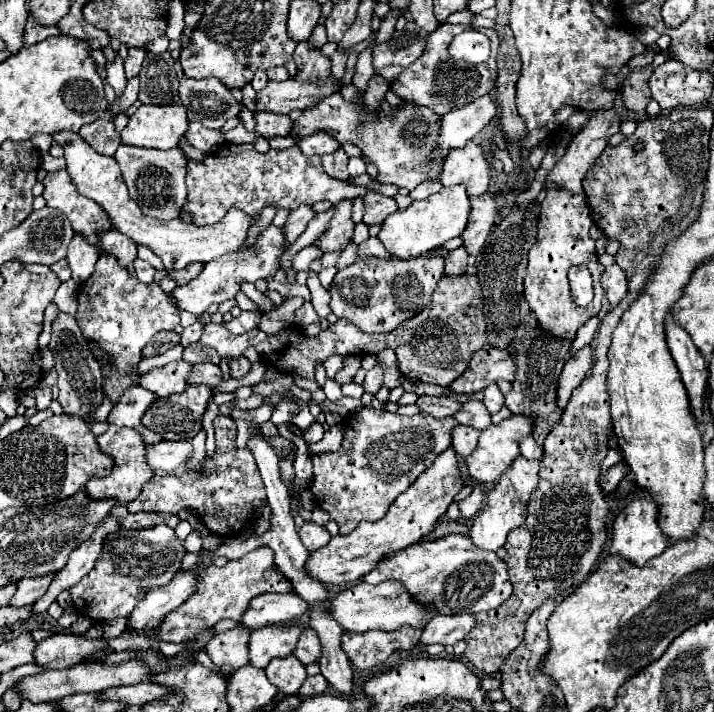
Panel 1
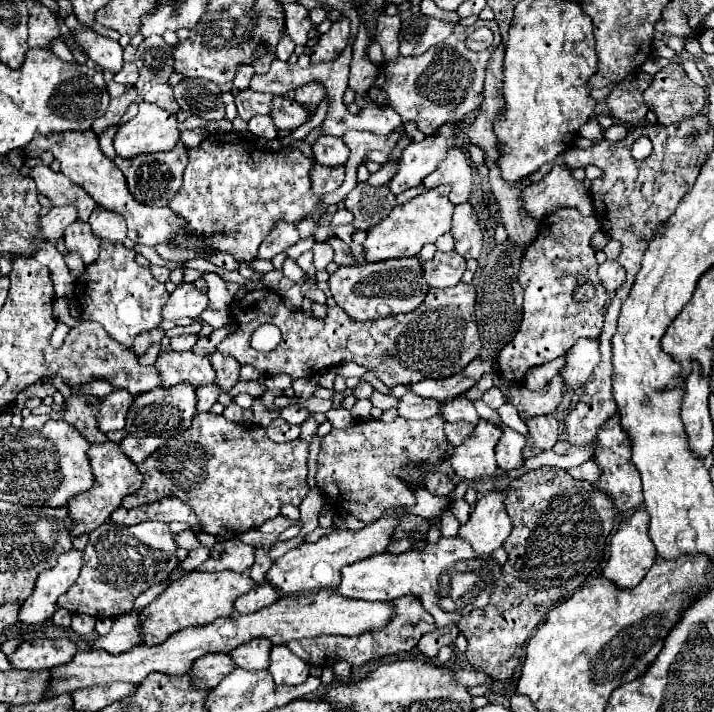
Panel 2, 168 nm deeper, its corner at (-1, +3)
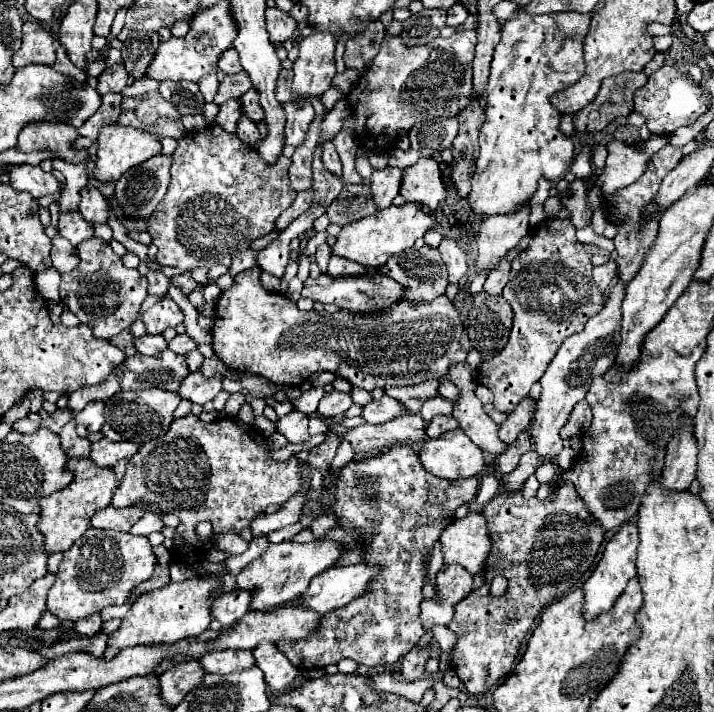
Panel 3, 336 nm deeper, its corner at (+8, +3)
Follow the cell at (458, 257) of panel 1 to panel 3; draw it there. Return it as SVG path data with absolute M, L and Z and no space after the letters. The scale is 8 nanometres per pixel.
M430 246L420 250L410 248L392 256L382 270L408 288L408 300L434 300L448 286L448 272L440 260L440 252Z

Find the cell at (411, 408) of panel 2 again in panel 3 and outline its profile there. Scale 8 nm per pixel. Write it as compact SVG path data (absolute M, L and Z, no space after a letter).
M386 396L380 398L380 400L372 400L370 404L364 406L364 414L362 418L368 422L368 424L384 424L392 418L398 418L406 414L406 408L404 404L400 404L398 400L394 400L392 396Z

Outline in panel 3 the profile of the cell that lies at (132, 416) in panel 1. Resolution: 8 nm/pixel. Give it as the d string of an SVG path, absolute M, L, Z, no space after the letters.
M90 402L84 410L80 410L76 416L76 432L84 438L92 432L100 432L104 426L104 402Z

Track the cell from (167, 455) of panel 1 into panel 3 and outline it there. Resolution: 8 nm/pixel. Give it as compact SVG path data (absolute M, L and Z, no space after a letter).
M106 438L92 444L90 458L100 466L114 466L118 460L130 460L138 452L138 444L132 442L110 442Z

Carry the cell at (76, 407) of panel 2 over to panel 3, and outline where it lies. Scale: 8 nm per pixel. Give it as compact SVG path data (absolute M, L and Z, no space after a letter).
M70 420L62 432L60 432L60 444L64 448L64 452L72 458L72 456L90 456L92 450L92 442L88 438L80 438L76 434L76 422Z

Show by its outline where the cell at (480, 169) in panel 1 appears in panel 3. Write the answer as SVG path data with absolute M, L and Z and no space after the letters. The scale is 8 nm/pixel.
M436 158L418 160L404 170L400 194L406 202L420 202L424 208L436 210L446 198L446 182L442 178L440 162Z

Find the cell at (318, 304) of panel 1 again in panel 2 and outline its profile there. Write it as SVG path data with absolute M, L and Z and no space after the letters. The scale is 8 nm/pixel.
M287 258L285 262L283 262L283 274L287 276L287 278L291 278L293 282L299 282L301 278L303 278L303 270L299 268L299 264L295 262L295 260L291 260L291 258Z

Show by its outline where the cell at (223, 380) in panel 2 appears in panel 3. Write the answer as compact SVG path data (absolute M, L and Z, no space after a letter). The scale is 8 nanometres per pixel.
M196 370L196 372L188 374L188 378L180 386L178 394L190 402L206 404L206 402L214 400L214 396L222 390L222 380L224 380L224 376L220 372L206 378L202 374L202 370Z

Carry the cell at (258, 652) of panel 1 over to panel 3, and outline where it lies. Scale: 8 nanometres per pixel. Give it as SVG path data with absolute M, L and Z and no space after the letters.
M220 650L220 652L210 652L204 656L202 666L206 672L216 672L216 674L228 674L228 672L242 672L248 670L256 664L254 656L250 650Z

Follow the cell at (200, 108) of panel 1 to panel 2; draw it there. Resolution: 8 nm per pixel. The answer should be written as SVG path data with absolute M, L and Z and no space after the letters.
M183 78L177 86L173 86L173 92L181 110L205 120L225 118L225 104L217 84L203 78Z

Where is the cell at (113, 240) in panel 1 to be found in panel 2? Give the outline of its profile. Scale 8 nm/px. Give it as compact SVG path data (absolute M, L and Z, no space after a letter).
M95 206L89 224L95 232L95 236L99 238L107 238L109 242L123 242L123 238L127 236L127 228L125 228L125 220L123 216L117 216L115 212L109 212L107 208Z

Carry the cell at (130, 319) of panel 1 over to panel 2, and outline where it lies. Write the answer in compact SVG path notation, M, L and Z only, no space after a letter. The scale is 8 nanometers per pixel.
M101 240L99 258L87 264L85 272L77 278L75 296L81 306L81 320L99 322L113 340L127 348L131 348L139 332L159 326L161 308L169 300L169 292L153 278L149 266L135 262L135 250L123 244L109 244L107 240Z

